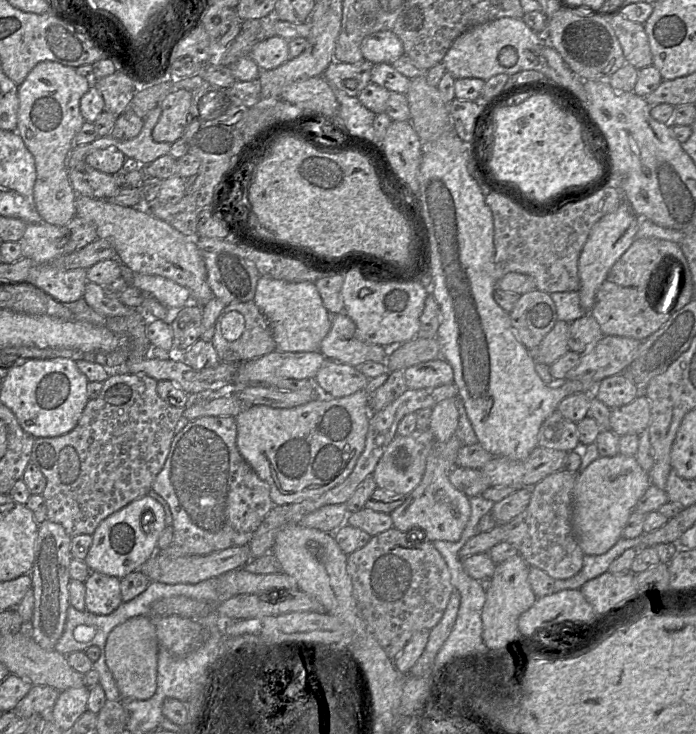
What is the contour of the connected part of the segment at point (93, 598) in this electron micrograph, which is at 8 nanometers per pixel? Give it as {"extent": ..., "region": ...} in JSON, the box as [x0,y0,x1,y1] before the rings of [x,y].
{"extent":[84,571,123,615],"region":[[[91,571],[84,582],[86,610],[97,615],[112,613],[123,602],[120,578]]]}

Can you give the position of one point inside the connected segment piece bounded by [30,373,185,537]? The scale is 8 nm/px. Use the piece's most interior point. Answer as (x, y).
(121, 442)

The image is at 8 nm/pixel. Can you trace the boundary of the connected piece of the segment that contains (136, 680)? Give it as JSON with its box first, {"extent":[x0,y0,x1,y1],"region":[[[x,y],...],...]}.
{"extent":[106,616,159,700],"region":[[[135,616],[116,626],[109,634],[106,663],[123,700],[147,700],[157,688],[159,641],[153,621],[148,616]]]}

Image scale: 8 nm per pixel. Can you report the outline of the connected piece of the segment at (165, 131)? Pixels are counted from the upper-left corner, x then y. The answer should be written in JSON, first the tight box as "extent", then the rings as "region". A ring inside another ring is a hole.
{"extent":[152,89,192,143],"region":[[[179,89],[175,92],[168,94],[157,106],[160,106],[162,113],[160,118],[153,128],[152,138],[158,143],[174,143],[176,140],[183,136],[183,133],[188,125],[188,113],[192,101],[192,92]]]}

